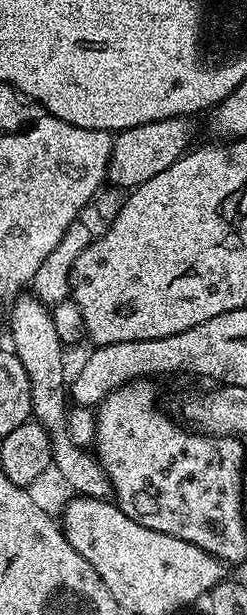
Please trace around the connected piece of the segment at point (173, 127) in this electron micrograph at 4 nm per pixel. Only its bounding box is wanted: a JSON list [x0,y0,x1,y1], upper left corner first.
[108,117,193,189]

